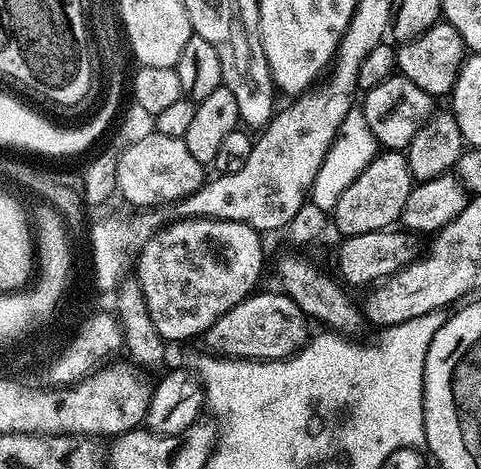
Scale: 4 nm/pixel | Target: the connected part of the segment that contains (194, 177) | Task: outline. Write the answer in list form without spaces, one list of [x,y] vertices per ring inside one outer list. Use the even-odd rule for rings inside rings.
[[[153,133],[137,144],[130,144],[121,150],[115,166],[114,189],[118,197],[132,202],[135,208],[159,208],[188,198],[205,181],[204,163],[193,160],[182,138]]]

